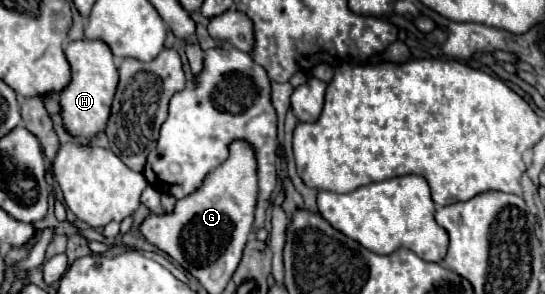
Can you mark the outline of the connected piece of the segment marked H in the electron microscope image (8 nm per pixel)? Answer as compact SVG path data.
M100 40L68 42L64 52L72 72L70 84L64 90L60 90L60 108L62 108L60 114L62 114L64 128L76 138L84 138L84 140L96 138L106 128L110 106L118 84L118 70L114 66L114 56L110 48Z

